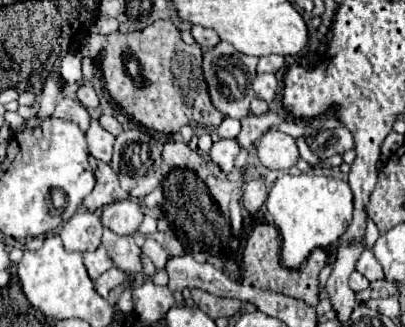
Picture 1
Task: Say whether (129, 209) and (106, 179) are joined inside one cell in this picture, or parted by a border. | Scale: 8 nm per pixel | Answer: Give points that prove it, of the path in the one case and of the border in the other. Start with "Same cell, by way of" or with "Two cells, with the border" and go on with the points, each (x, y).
Two cells, with the border (99, 212), (99, 210), (102, 209), (102, 207), (111, 204), (111, 202), (126, 200), (130, 197)

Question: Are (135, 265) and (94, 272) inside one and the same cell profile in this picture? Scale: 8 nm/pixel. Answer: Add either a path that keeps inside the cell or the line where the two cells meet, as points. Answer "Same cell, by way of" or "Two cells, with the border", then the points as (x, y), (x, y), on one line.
Two cells, with the border (101, 245), (103, 245), (107, 249), (109, 256), (111, 256), (111, 258), (113, 259), (114, 265)

